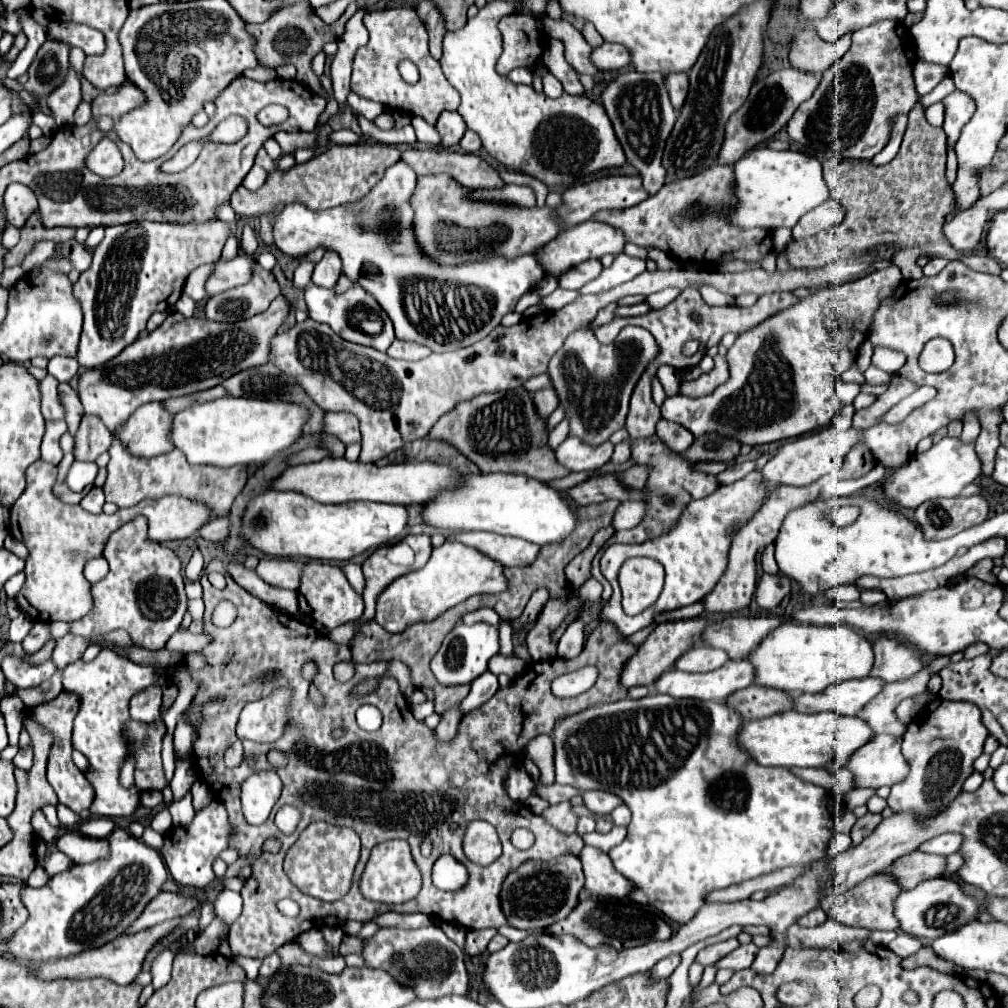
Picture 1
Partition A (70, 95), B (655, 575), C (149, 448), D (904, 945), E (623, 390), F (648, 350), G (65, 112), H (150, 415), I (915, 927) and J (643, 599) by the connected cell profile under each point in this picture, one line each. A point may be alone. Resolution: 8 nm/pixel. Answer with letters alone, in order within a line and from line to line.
A G
B J
C H
D
E F
I

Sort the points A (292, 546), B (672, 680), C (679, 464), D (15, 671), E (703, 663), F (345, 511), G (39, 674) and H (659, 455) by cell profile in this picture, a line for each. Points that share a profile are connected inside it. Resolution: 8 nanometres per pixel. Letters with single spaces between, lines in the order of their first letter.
A F
B
C H
D G
E

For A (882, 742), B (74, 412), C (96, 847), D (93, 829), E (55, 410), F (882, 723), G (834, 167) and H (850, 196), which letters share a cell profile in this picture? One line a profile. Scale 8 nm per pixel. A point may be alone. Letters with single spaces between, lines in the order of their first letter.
A
B
C
D
E
F
G H

